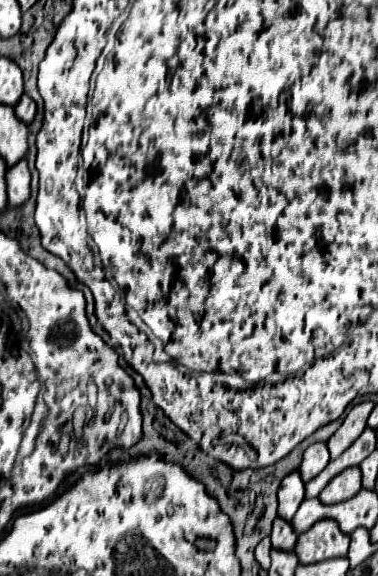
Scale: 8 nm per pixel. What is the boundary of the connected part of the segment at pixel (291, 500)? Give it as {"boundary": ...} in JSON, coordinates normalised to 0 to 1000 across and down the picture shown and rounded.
{"boundary":[[[775,818],[743,835],[738,845],[738,898],[770,905],[802,866],[807,866],[807,839],[796,832],[796,821]]]}

